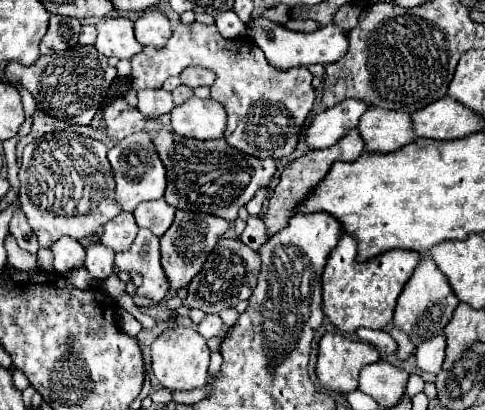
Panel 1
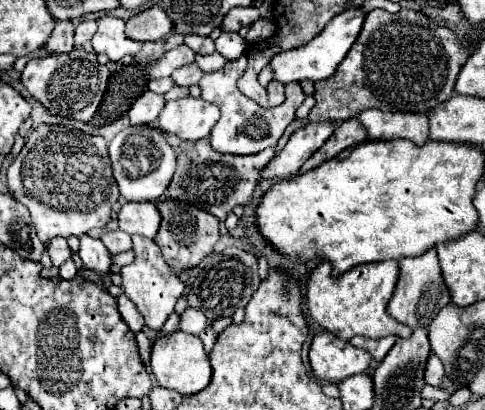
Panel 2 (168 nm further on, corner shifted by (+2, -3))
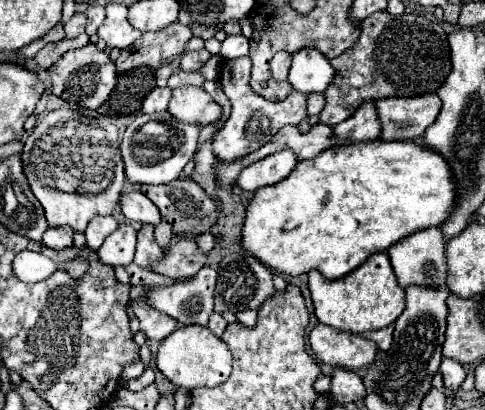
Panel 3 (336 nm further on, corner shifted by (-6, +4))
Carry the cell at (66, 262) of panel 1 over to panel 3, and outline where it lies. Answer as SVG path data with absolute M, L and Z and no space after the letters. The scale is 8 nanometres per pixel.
M56 226L56 228L48 228L42 236L42 244L52 248L52 250L62 250L72 246L72 228L64 228L64 226Z

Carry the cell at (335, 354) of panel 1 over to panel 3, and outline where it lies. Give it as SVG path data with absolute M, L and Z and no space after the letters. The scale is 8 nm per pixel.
M326 324L314 326L310 332L310 346L320 362L346 370L360 370L368 366L378 350L372 340L360 334L342 332Z

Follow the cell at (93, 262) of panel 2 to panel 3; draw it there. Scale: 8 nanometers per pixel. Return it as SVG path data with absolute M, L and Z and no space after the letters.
M108 214L108 216L94 216L94 218L90 220L86 232L84 232L84 234L86 234L86 244L88 244L88 248L98 250L100 244L104 242L104 238L106 238L110 232L114 232L116 226L118 226L118 220L116 220L112 214Z

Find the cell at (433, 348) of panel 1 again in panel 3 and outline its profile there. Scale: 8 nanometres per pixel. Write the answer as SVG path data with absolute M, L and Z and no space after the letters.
M444 358L440 364L440 374L444 376L444 388L448 390L458 390L466 378L466 372L460 362Z

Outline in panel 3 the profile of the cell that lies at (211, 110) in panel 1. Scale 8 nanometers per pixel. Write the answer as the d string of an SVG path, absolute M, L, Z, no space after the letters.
M180 86L172 90L172 100L168 112L182 122L198 122L202 126L218 120L222 108L212 100L212 96L200 86Z

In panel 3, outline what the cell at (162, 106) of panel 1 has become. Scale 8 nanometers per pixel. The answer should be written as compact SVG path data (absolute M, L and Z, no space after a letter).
M154 88L148 98L144 100L142 112L144 114L154 114L154 112L162 112L168 108L170 102L170 88Z

